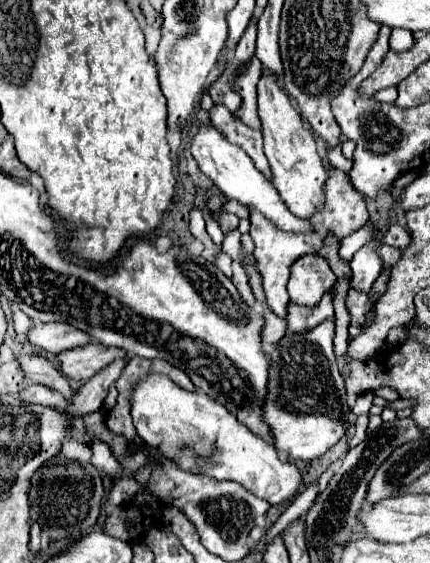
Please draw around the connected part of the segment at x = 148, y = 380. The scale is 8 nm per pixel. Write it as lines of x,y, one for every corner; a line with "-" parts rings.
146,375
134,385
130,403
134,427
144,445
150,449
158,447
158,453
174,461
182,471
238,481
272,505
280,505
294,497
300,485
296,465
280,461
274,445
250,435
250,431
246,431
226,407
210,399
206,393
186,391
168,375

